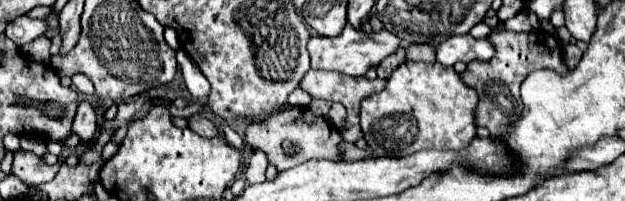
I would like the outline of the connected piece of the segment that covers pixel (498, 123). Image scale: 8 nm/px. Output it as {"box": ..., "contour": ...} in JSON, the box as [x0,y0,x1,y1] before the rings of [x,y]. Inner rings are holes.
{"box":[460,29,568,137],"contour":[[[494,29],[488,35],[488,41],[494,47],[494,57],[488,61],[470,61],[466,65],[466,71],[460,73],[460,77],[480,95],[476,107],[476,125],[488,129],[492,137],[502,137],[506,135],[508,125],[516,121],[522,111],[520,83],[526,79],[526,75],[532,73],[532,69],[556,69],[558,73],[568,73],[568,67],[564,63],[562,45],[556,41],[554,35],[542,31],[516,33],[506,29]]]}

